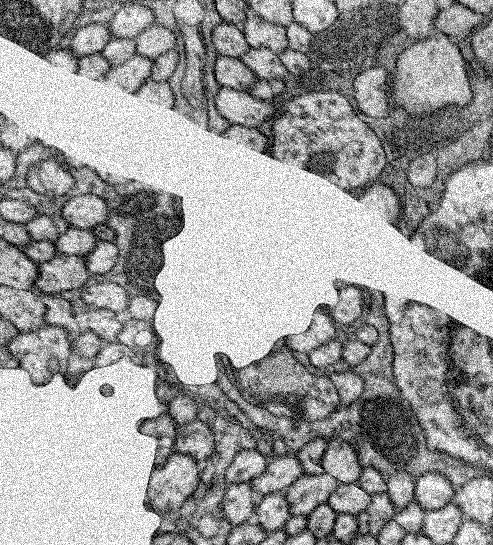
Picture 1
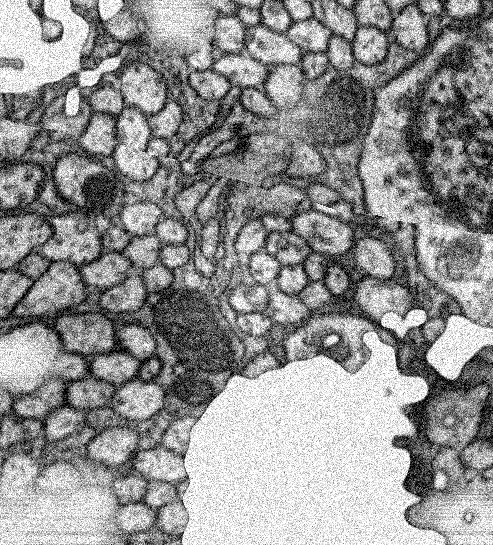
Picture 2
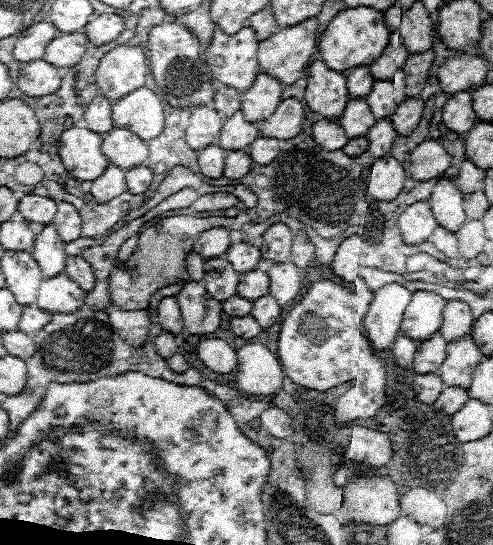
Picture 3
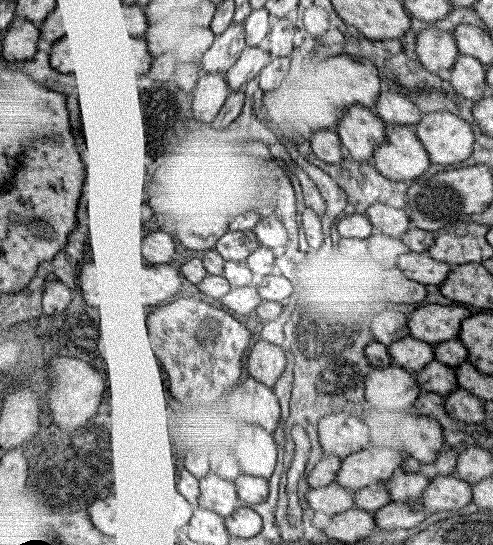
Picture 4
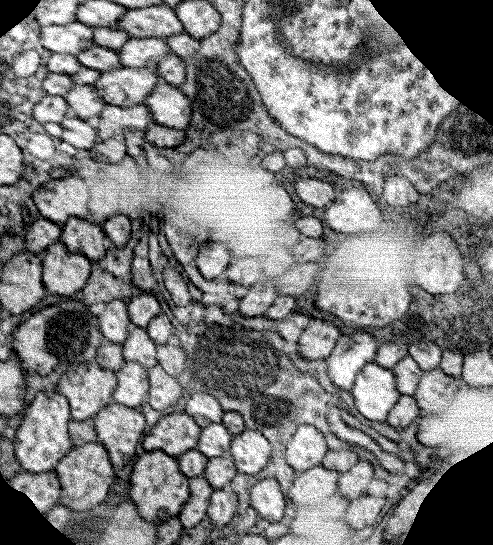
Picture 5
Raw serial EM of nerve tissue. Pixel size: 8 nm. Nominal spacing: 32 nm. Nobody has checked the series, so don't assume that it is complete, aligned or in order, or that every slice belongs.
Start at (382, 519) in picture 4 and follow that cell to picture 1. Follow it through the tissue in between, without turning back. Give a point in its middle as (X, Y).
(91, 38)

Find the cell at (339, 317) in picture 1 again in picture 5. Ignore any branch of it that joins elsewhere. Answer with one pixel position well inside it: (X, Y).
(314, 191)

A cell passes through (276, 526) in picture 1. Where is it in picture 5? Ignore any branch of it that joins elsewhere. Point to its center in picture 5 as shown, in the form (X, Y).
(84, 99)

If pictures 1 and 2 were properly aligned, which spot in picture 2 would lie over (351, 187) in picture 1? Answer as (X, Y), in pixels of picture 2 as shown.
(351, 315)

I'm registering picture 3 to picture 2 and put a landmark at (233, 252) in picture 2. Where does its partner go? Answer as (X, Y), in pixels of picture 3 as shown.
(228, 223)

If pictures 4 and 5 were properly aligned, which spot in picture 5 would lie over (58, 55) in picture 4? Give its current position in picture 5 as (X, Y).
(205, 12)

